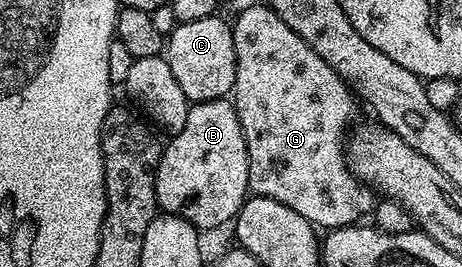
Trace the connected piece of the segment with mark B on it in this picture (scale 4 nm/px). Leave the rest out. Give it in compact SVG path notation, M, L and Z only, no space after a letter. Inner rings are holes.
M227 99L194 102L185 127L170 140L155 172L156 206L163 213L187 220L199 231L234 222L249 196L249 159L234 104Z

